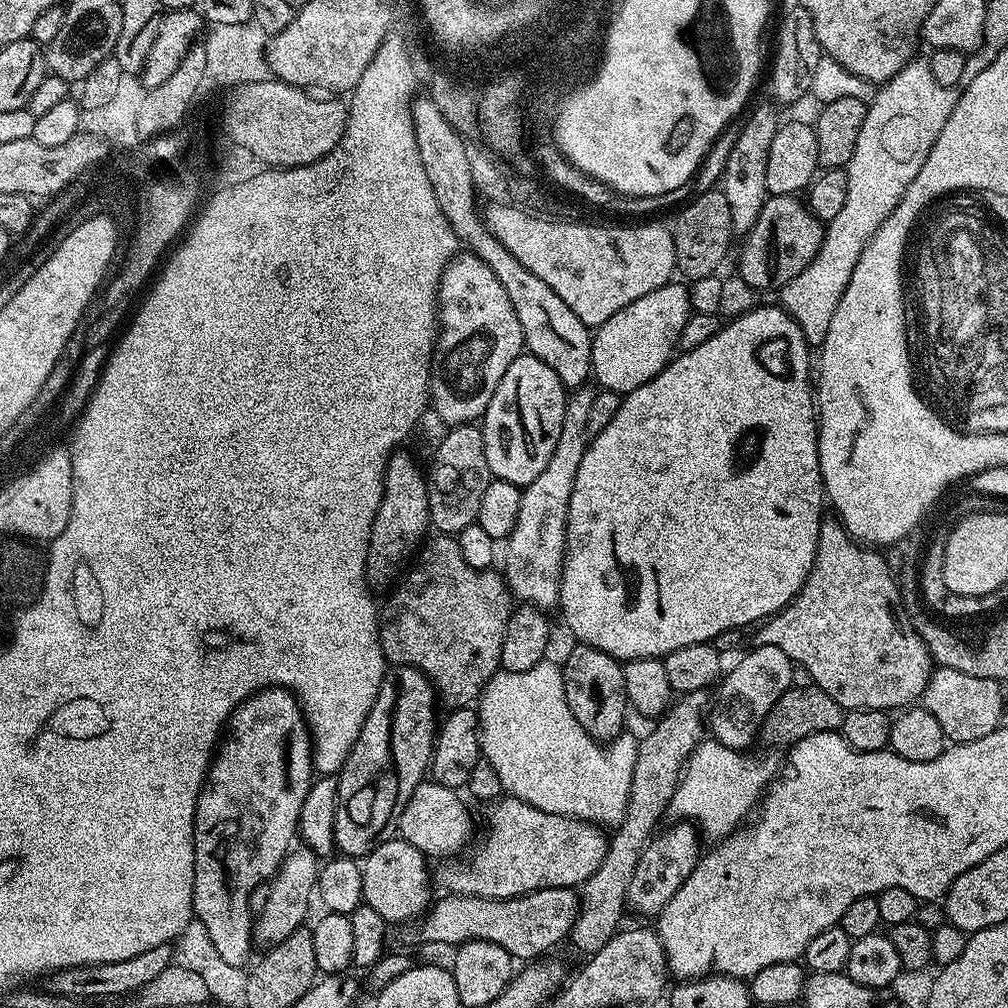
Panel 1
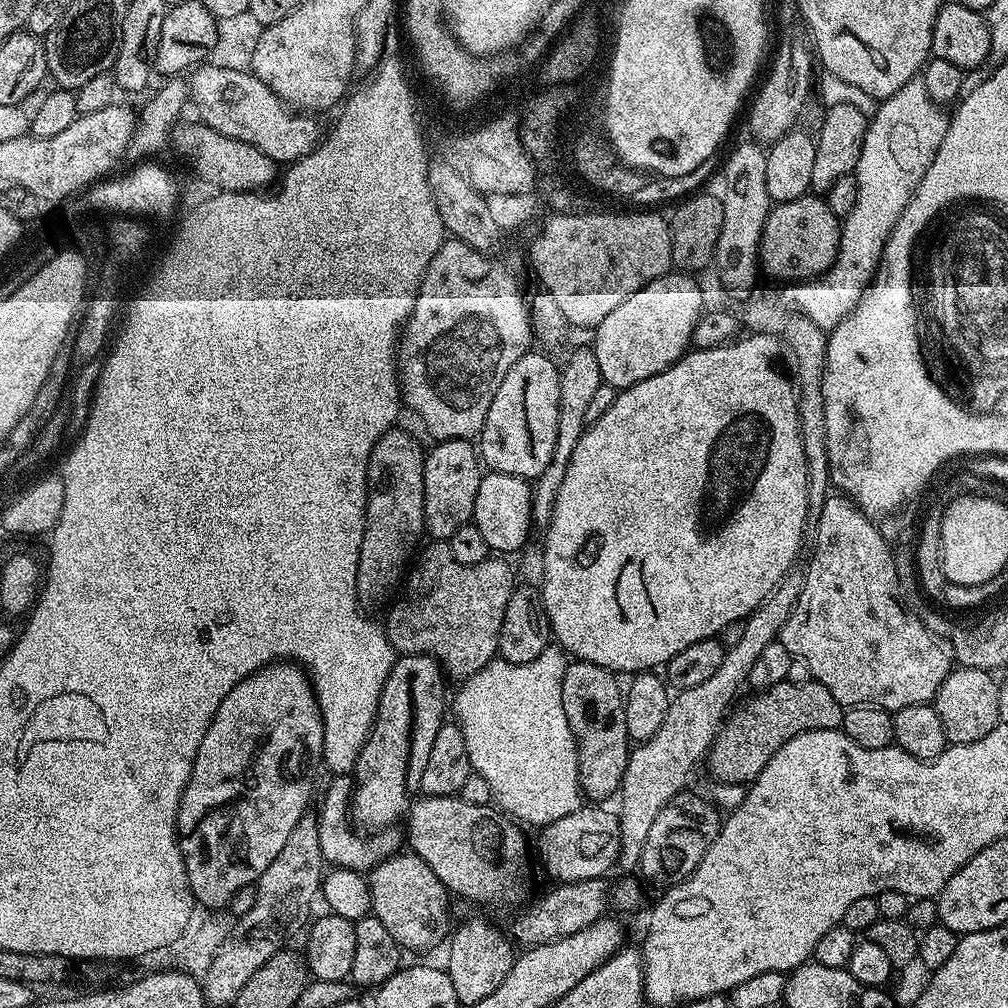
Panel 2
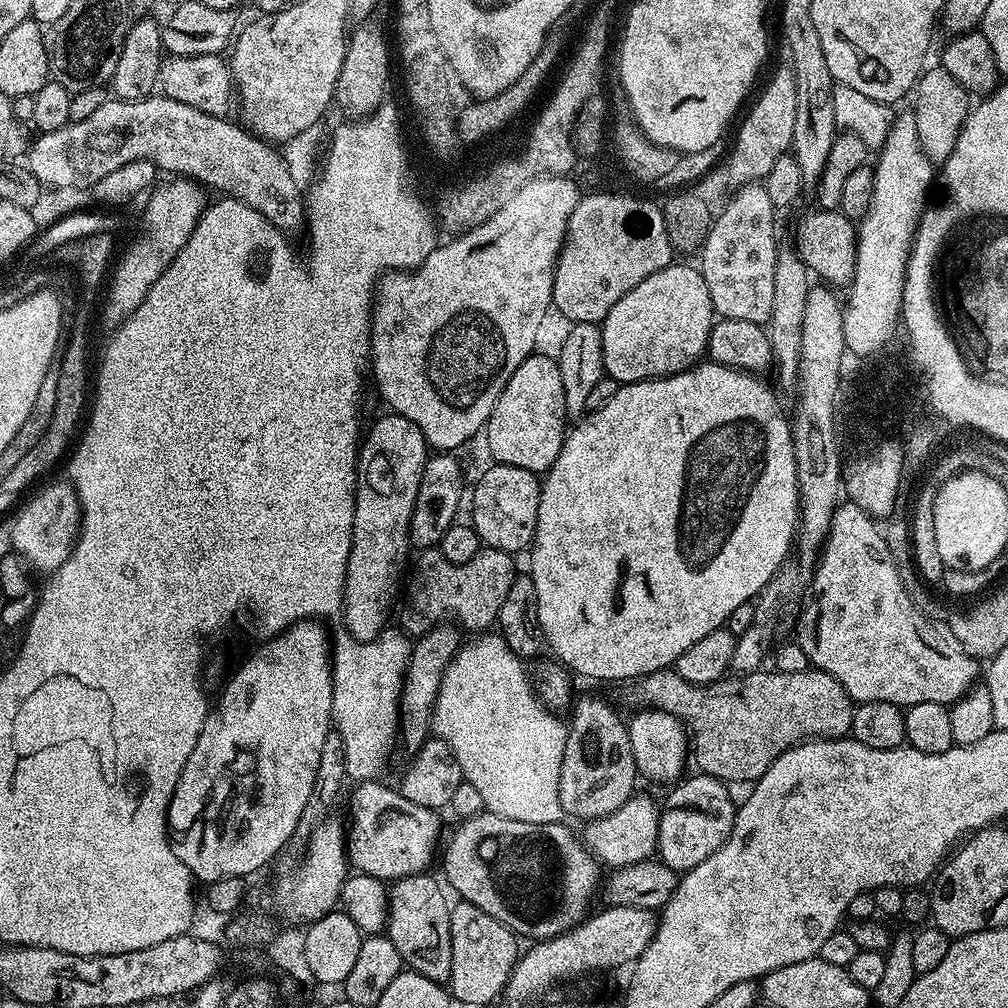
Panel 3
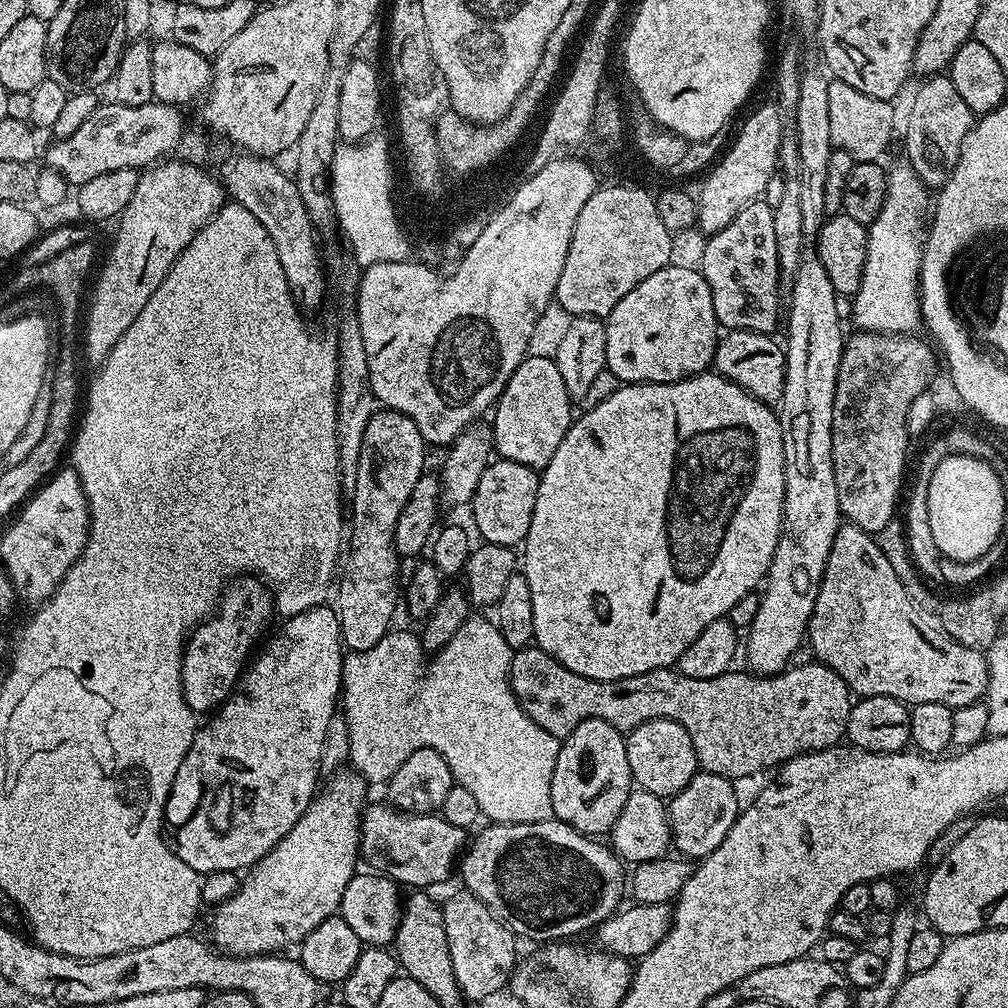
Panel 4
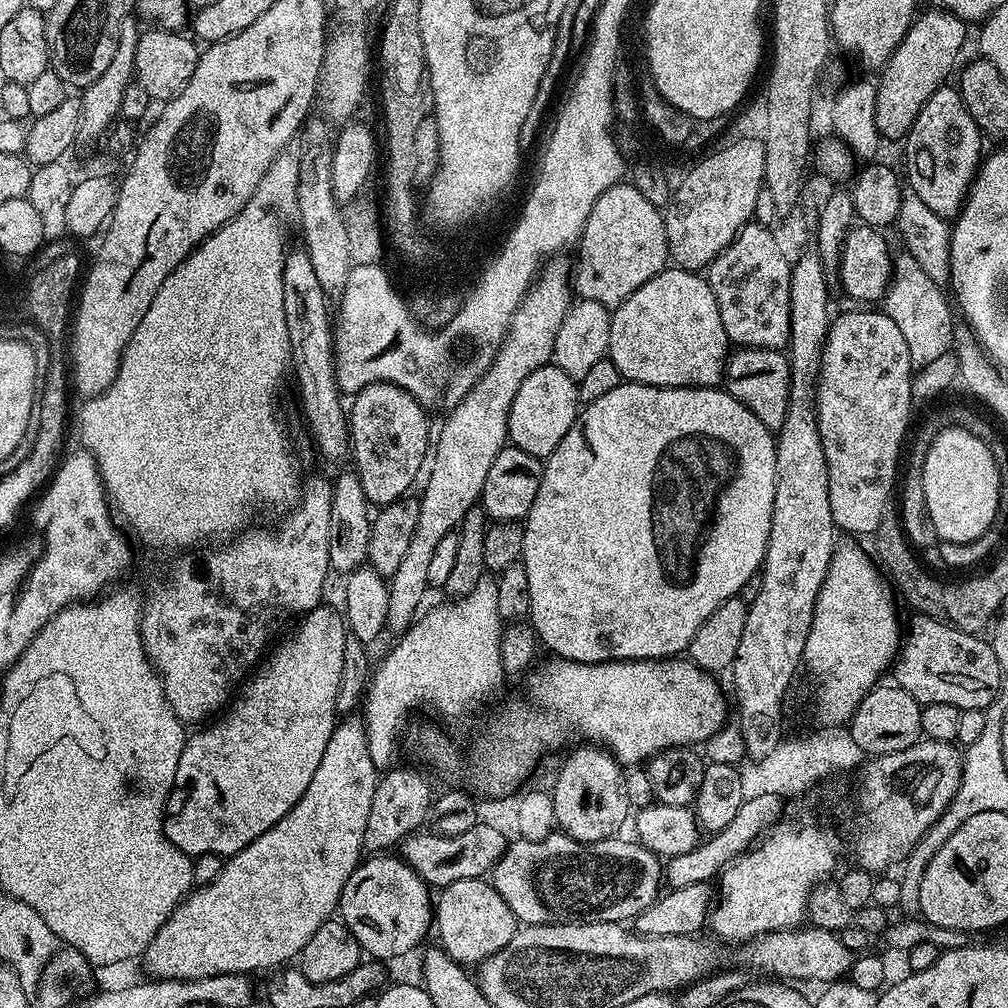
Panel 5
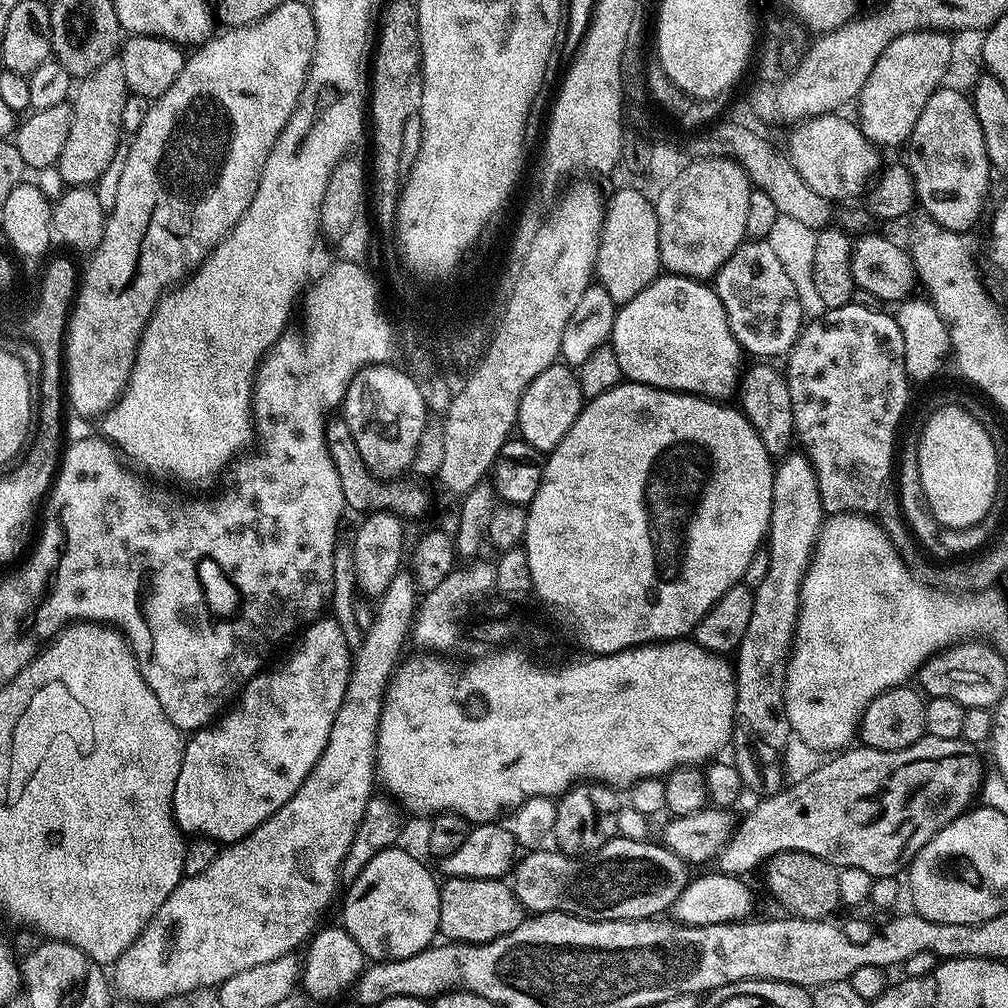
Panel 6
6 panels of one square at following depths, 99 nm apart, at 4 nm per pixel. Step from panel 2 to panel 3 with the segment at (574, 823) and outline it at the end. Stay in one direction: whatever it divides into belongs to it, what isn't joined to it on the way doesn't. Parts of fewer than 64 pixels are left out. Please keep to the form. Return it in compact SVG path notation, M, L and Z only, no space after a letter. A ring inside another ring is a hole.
M633 795L618 810L600 816L597 820L589 820L583 825L582 843L589 856L605 869L621 868L634 862L649 859L656 852L656 839L658 838L658 822L660 821L660 808L648 796Z

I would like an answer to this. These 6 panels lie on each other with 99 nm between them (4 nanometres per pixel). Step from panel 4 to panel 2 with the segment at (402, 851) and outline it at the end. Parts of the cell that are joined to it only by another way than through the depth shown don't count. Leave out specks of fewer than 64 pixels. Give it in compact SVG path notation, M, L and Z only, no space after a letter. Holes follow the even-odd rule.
M336 774L331 779L328 789L324 792L324 801L321 802L317 815L318 841L322 854L329 865L352 868L356 872L367 873L376 865L381 864L387 856L394 856L401 851L401 829L399 832L398 827L391 826L384 829L383 832L364 835L353 830L350 827L350 797L354 787L353 777L348 774Z

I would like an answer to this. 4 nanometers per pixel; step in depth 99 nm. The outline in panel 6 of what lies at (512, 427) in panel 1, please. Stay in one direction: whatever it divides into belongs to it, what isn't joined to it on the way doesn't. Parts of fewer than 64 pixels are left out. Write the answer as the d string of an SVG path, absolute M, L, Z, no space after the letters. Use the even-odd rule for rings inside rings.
M563 362L552 364L542 370L542 374L538 374L538 378L534 378L534 382L530 382L530 386L526 386L522 394L516 415L519 435L540 453L553 452L570 430L570 426L574 426L585 403L586 397L580 393L577 373Z

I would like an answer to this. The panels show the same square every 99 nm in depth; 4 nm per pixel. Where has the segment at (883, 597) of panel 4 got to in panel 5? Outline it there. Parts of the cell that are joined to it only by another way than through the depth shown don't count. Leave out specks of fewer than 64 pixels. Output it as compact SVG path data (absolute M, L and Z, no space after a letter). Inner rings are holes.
M923 614L913 615L912 625L907 625L906 635L903 637L900 651L894 661L894 683L896 687L906 690L921 706L946 702L950 706L959 708L988 709L1000 693L1000 671L998 658L994 658L994 650L987 639L979 640L979 635L964 632L947 622L941 622L935 616Z

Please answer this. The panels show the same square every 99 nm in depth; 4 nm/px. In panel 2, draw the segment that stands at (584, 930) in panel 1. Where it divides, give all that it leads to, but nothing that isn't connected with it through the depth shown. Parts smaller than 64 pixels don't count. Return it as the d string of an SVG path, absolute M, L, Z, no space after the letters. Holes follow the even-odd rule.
M803 571L787 572L772 593L752 611L751 616L743 621L744 629L741 630L736 645L725 651L722 666L718 666L717 672L710 677L710 682L690 686L690 690L677 691L669 699L666 718L662 718L662 726L654 730L650 739L639 741L629 751L618 793L619 867L632 870L639 865L640 855L646 846L646 834L650 834L650 825L654 822L654 818L658 818L662 806L666 806L675 796L685 791L687 784L684 783L687 782L688 775L695 770L699 760L701 763L707 757L733 707L732 698L739 690L740 683L743 685L747 681L750 670L754 668L754 662L758 662L758 654L762 654L766 646L777 643L782 626L786 626L786 618L790 618L802 594L803 585Z

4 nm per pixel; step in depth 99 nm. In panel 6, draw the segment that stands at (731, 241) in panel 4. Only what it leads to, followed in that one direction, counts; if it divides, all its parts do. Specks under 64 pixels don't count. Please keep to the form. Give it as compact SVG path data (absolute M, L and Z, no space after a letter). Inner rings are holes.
M761 239L741 244L716 272L714 287L726 310L730 330L747 355L749 352L756 356L752 358L787 357L806 319L794 284L768 243Z

